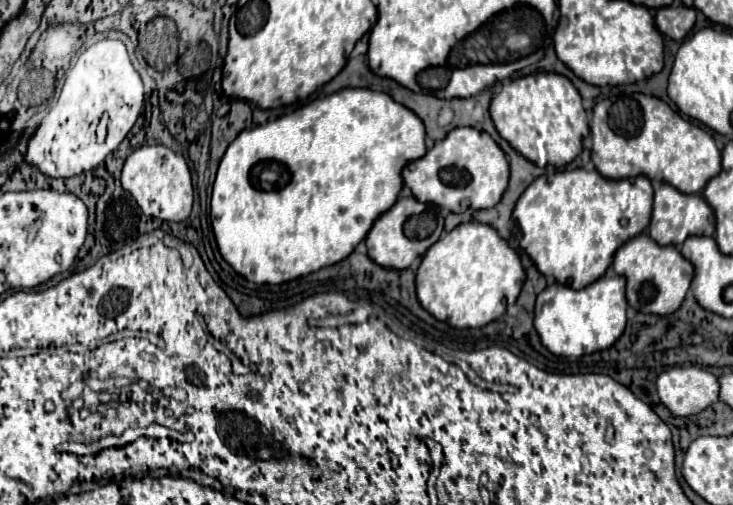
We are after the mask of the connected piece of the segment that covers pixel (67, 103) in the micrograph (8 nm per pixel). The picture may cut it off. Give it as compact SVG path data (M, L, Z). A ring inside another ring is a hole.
M112 38L92 44L68 70L56 106L28 142L26 162L50 178L68 178L94 170L132 130L142 102L142 78L130 62L126 44Z

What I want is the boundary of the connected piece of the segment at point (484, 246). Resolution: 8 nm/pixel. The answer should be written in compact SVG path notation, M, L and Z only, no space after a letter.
M466 222L440 238L424 254L416 272L416 294L420 304L434 318L448 322L454 328L480 328L506 312L500 282L504 274L512 274L516 270L518 274L524 274L520 272L520 256L492 226Z

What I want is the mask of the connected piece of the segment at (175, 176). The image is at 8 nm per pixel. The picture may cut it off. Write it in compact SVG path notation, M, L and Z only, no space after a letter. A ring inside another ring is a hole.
M162 144L140 146L124 162L122 168L122 188L128 190L146 216L154 216L164 222L182 222L190 216L194 202L194 188L188 164L182 156L174 154Z

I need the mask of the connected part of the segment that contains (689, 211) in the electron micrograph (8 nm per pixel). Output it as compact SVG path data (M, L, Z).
M662 184L654 196L654 210L650 222L650 236L658 244L674 244L680 246L688 236L712 236L716 226L716 218L708 202L700 194L684 194L670 184Z

